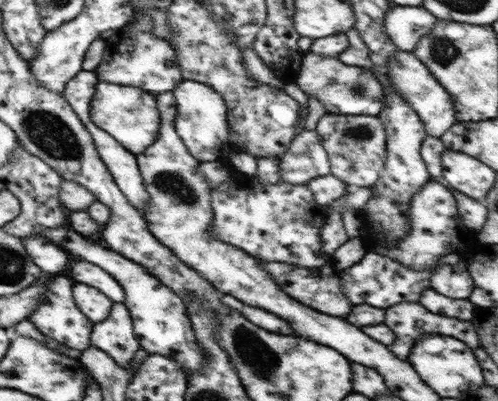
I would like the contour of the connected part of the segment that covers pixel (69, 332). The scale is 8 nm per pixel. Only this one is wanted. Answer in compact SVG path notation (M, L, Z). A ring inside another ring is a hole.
M53 277L49 287L51 289L47 291L45 301L31 315L31 321L44 336L53 339L54 343L83 352L90 347L90 333L94 324L80 311L73 299L73 281L69 281L67 277Z

